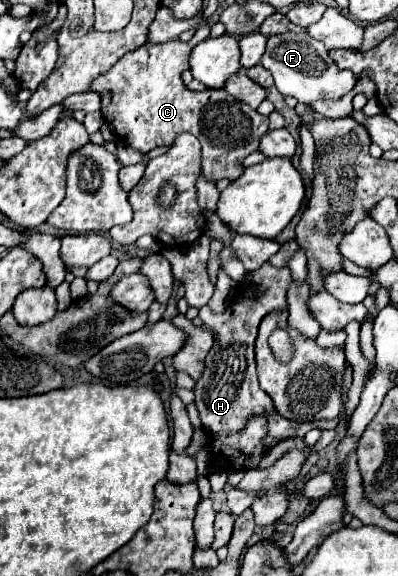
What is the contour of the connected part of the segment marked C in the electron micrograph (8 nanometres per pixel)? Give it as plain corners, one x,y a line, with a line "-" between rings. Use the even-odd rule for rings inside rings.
212,24
200,26
188,42
172,38
164,44
144,44
128,52
106,74
98,76
90,84
90,90
100,94
104,120
114,126
128,146
147,153
156,146
172,144
182,132
190,132
202,144
204,176
212,180
236,180
244,170
242,160
258,150
258,140
268,130
268,116
258,114
222,90
186,90
180,74
189,70
188,54
198,42
210,36
210,28

